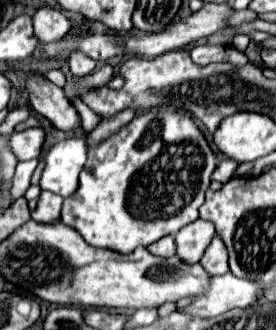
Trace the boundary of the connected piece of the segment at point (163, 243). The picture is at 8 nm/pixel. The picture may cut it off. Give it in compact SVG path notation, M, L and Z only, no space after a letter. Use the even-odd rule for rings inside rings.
M164 236L164 238L156 240L156 244L150 244L150 246L148 246L148 252L154 254L154 256L162 256L162 258L174 256L174 254L176 254L174 238L172 238L172 236Z

